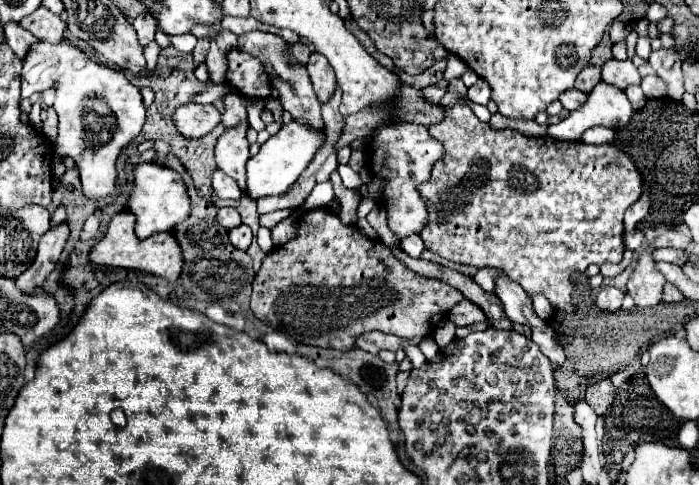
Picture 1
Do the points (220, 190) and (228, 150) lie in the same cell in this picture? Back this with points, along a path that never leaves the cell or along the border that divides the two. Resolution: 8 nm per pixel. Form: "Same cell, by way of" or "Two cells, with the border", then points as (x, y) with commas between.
Two cells, with the border (217, 169), (223, 170), (228, 176), (231, 176), (234, 180), (236, 180), (238, 186), (244, 192)

